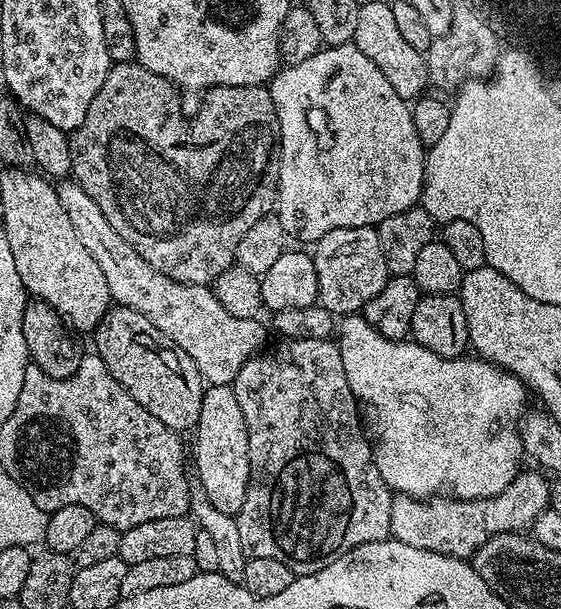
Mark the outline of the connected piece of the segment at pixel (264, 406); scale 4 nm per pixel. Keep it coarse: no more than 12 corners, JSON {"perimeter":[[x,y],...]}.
{"perimeter":[[335,338],[231,389],[247,558],[313,575],[389,538],[394,492]]}

